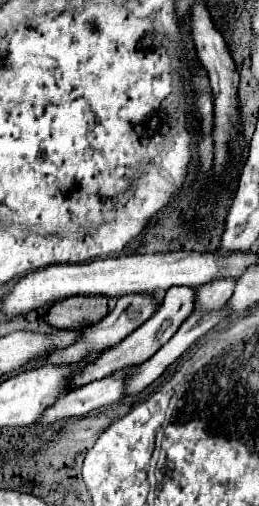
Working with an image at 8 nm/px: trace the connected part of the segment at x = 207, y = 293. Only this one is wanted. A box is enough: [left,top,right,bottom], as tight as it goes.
[197,278,237,310]

